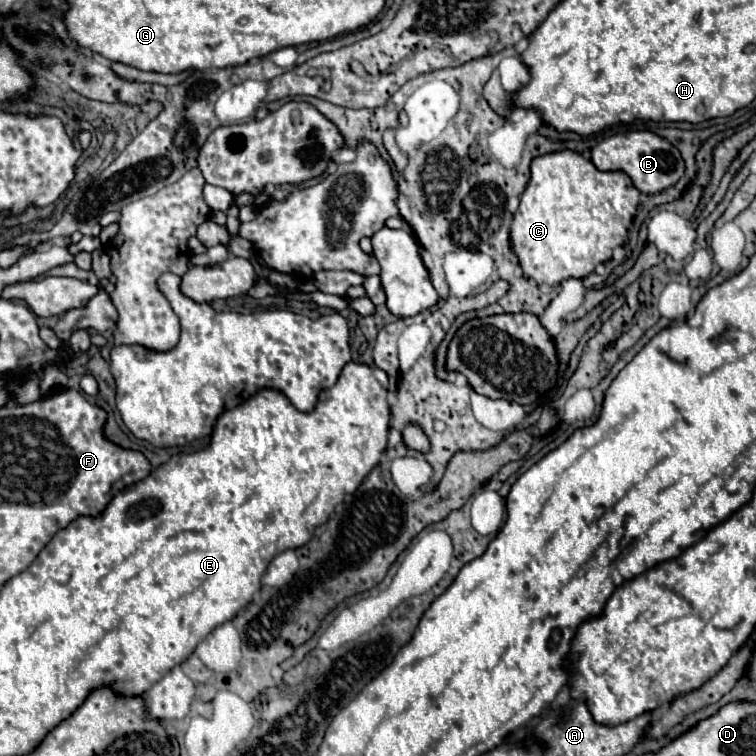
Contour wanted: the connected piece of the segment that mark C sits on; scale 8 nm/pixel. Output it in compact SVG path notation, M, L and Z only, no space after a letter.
M563 149L547 155L539 155L531 161L531 179L521 195L521 203L511 223L511 241L519 257L523 273L539 285L559 285L569 277L587 277L599 263L611 259L615 247L627 241L627 231L637 213L639 189L631 177L623 171L599 171L583 155Z

